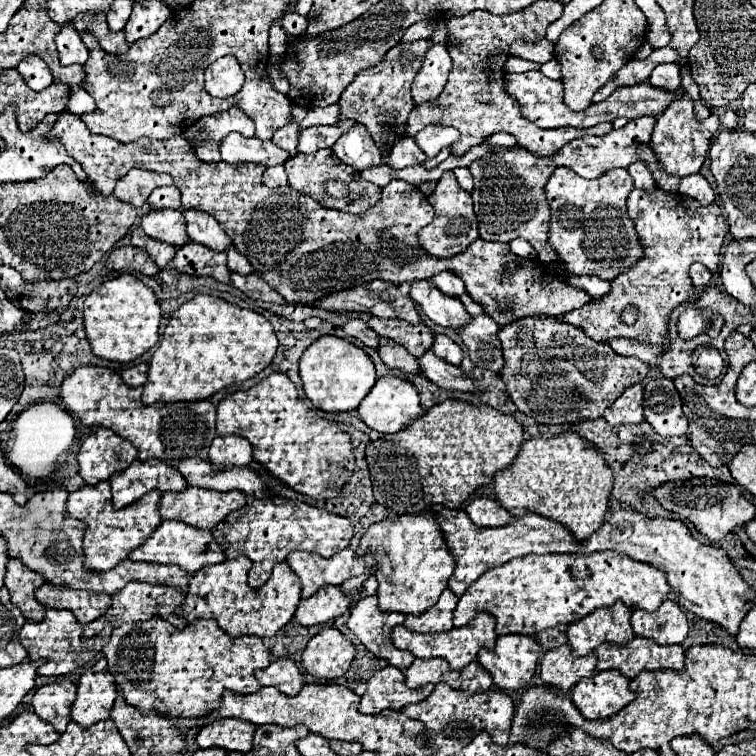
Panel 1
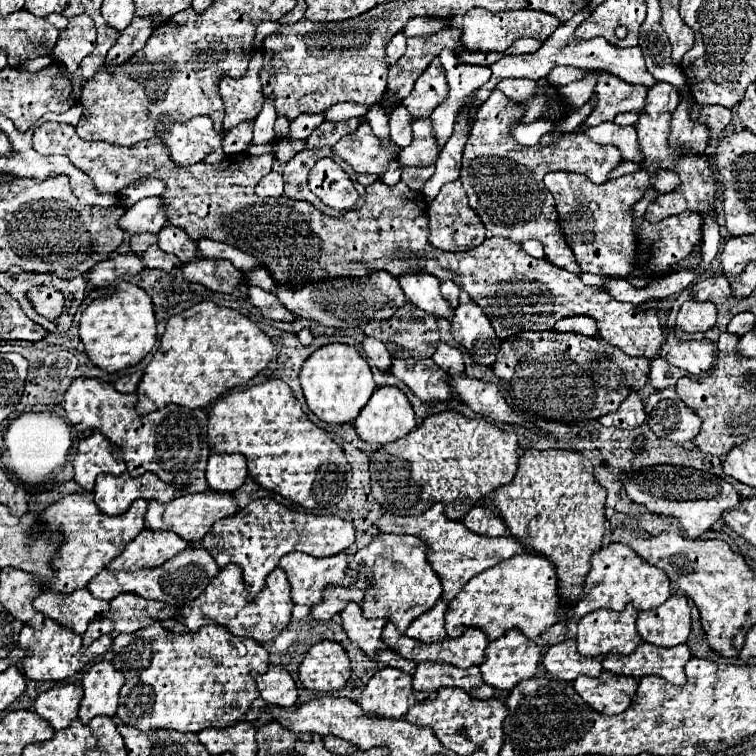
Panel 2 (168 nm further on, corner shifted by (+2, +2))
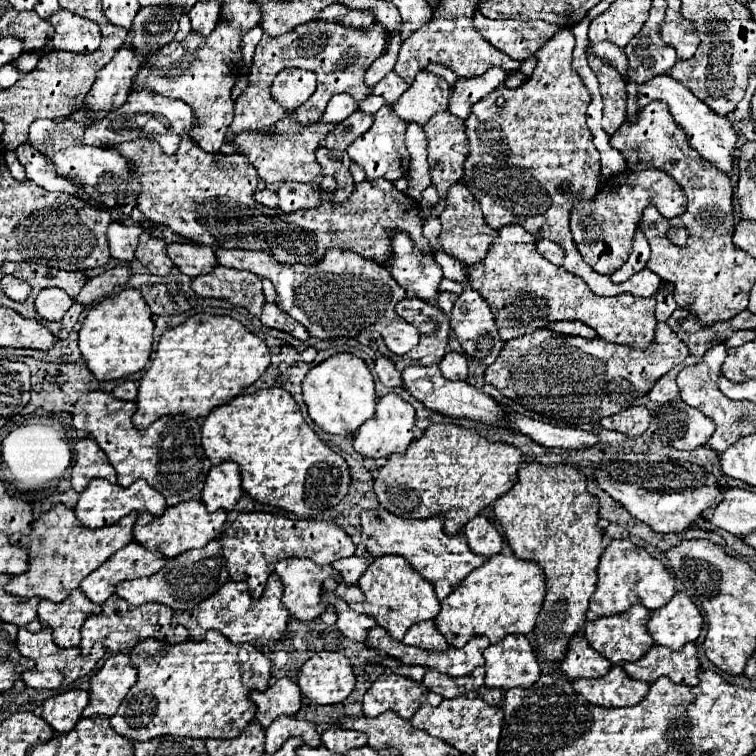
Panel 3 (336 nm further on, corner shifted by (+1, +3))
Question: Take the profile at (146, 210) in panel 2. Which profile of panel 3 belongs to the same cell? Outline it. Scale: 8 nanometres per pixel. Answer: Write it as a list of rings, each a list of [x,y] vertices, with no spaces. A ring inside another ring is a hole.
[[[111,222],[107,230],[107,240],[109,240],[109,250],[111,256],[121,260],[121,262],[131,262],[135,258],[135,248],[137,248],[137,238],[145,230],[139,226],[123,226],[119,222]]]

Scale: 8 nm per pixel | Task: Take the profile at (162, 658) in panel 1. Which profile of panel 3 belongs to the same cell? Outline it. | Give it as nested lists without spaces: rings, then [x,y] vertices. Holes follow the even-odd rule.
[[[211,630],[203,642],[185,640],[181,644],[167,644],[161,640],[141,640],[131,652],[131,662],[139,672],[137,684],[129,690],[119,710],[111,718],[113,730],[129,740],[147,742],[157,736],[185,736],[185,738],[237,738],[255,716],[255,704],[249,700],[253,690],[263,692],[269,686],[271,662],[253,644],[233,644],[227,636]]]

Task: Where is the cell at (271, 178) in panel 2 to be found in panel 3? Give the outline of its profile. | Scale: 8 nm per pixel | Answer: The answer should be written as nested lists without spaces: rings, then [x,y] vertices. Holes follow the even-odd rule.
[[[267,188],[265,190],[259,190],[259,192],[255,192],[255,200],[259,202],[259,204],[263,204],[263,206],[277,206],[277,194],[275,192],[269,192]]]

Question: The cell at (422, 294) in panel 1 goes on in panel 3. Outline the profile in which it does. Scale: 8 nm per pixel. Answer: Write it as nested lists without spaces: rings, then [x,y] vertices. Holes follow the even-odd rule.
[[[393,232],[391,236],[391,276],[411,294],[421,300],[437,298],[439,282],[443,280],[443,270],[431,254],[415,248],[405,232]]]

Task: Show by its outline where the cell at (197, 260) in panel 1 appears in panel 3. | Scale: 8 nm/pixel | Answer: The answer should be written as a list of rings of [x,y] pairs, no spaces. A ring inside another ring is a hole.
[[[217,266],[211,274],[193,278],[191,288],[203,298],[219,298],[233,306],[241,306],[257,318],[261,316],[261,308],[265,304],[261,278],[245,270]]]

